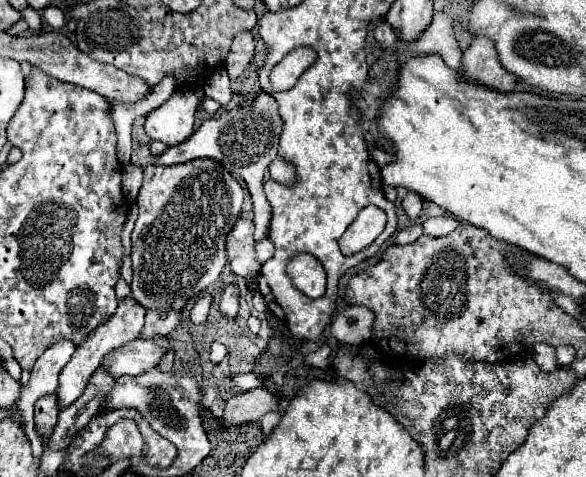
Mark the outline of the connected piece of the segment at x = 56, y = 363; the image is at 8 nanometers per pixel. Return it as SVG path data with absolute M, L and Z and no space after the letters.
M61 339L53 343L37 361L31 371L31 381L21 389L21 401L19 401L19 413L27 425L27 437L31 445L35 445L35 459L41 457L41 443L39 437L33 433L33 405L39 397L47 393L55 393L57 389L57 377L61 367L67 365L67 361L73 357L75 345L69 339Z

